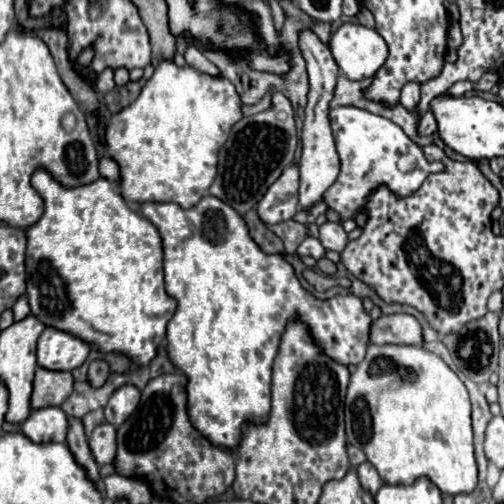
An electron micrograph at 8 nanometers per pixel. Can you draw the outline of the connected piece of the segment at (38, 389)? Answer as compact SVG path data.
M37 368L33 380L31 408L37 410L45 406L61 406L71 392L73 392L71 372L51 372L45 368Z

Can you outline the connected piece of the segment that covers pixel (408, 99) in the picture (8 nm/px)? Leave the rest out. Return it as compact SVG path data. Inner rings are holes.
M407 82L401 90L401 104L409 110L415 112L415 106L419 102L419 84L417 82Z

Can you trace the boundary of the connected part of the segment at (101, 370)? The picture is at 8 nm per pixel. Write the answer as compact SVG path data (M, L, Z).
M95 360L95 362L91 362L91 366L89 366L89 382L91 382L95 388L101 386L101 384L105 384L107 376L109 376L109 364L107 364L105 360Z

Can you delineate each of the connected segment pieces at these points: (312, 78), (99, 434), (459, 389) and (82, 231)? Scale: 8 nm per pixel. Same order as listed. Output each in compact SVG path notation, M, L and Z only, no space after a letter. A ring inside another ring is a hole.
M305 30L301 32L299 38L301 52L307 62L307 72L309 72L309 84L311 84L311 96L309 104L305 108L305 124L303 124L303 156L299 162L299 172L301 172L301 184L299 184L299 206L309 208L311 204L323 200L323 192L337 180L339 174L339 156L335 152L335 142L331 136L331 126L327 120L329 112L329 100L333 98L333 88L339 76L339 66L331 56L331 50L311 32Z
M101 424L93 430L91 438L89 438L89 446L93 452L93 458L99 466L103 464L111 464L111 460L115 458L115 426L113 424Z
M371 344L365 360L351 374L345 398L347 442L361 448L387 484L411 484L419 476L429 476L443 494L471 492L477 486L477 466L473 456L471 404L465 384L433 352L423 346Z
M39 168L31 176L31 186L45 202L43 216L25 228L27 236L27 298L31 314L45 326L53 326L99 346L103 352L123 352L135 364L149 364L155 350L165 340L167 320L173 316L175 300L167 296L163 282L163 248L157 228L137 214L119 194L119 186L107 178L91 184L67 188L47 170Z

